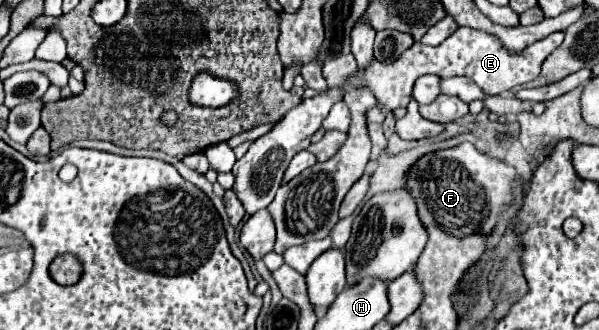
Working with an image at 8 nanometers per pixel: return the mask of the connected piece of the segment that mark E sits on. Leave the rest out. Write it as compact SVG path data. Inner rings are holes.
M460 27L444 43L440 43L436 47L414 43L400 59L396 59L392 63L380 63L374 59L372 65L366 71L358 71L350 79L350 83L358 85L358 87L360 85L368 87L368 91L372 91L376 99L380 99L380 103L384 105L386 111L392 111L396 107L406 107L412 99L412 87L414 87L416 79L426 73L438 75L442 79L458 77L458 75L470 77L488 95L500 95L518 85L534 81L540 75L540 67L542 67L544 59L562 43L562 39L564 39L564 33L552 33L546 39L532 43L532 47L526 47L524 51L514 53L514 51L508 51L504 47L504 43L500 43L500 39L492 33L476 31L470 27Z

